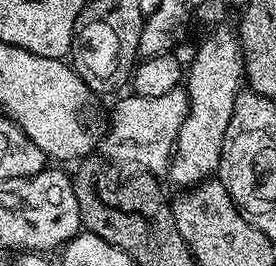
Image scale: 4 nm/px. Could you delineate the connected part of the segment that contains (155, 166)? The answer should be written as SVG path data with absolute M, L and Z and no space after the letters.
M177 88L166 96L127 96L110 110L110 121L102 143L102 151L120 166L137 166L160 176L167 171L176 149L176 137L188 115L188 91Z

